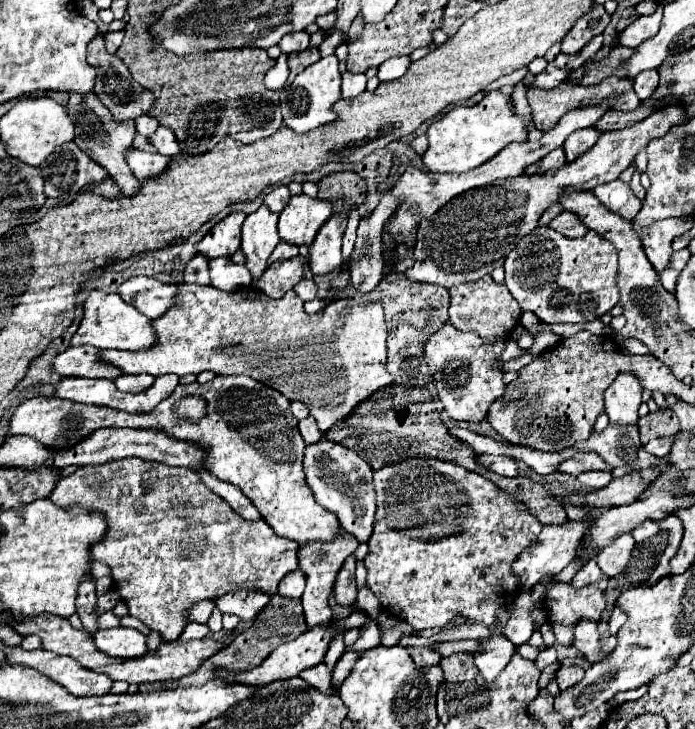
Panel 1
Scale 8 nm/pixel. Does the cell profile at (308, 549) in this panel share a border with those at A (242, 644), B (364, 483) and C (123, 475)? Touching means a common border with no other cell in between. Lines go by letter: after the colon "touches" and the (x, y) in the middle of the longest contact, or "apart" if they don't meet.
A: touches (303, 613)
B: touches (353, 536)
C: touches (299, 556)

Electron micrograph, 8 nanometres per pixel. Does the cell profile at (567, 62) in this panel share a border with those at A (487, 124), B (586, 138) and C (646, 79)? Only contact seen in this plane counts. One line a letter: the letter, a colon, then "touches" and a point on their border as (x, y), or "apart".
A: apart
B: apart
C: apart

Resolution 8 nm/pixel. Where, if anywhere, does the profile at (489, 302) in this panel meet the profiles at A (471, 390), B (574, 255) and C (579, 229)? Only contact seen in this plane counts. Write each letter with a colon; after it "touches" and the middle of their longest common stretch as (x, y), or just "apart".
A: touches (475, 333)
B: touches (513, 296)
C: apart

